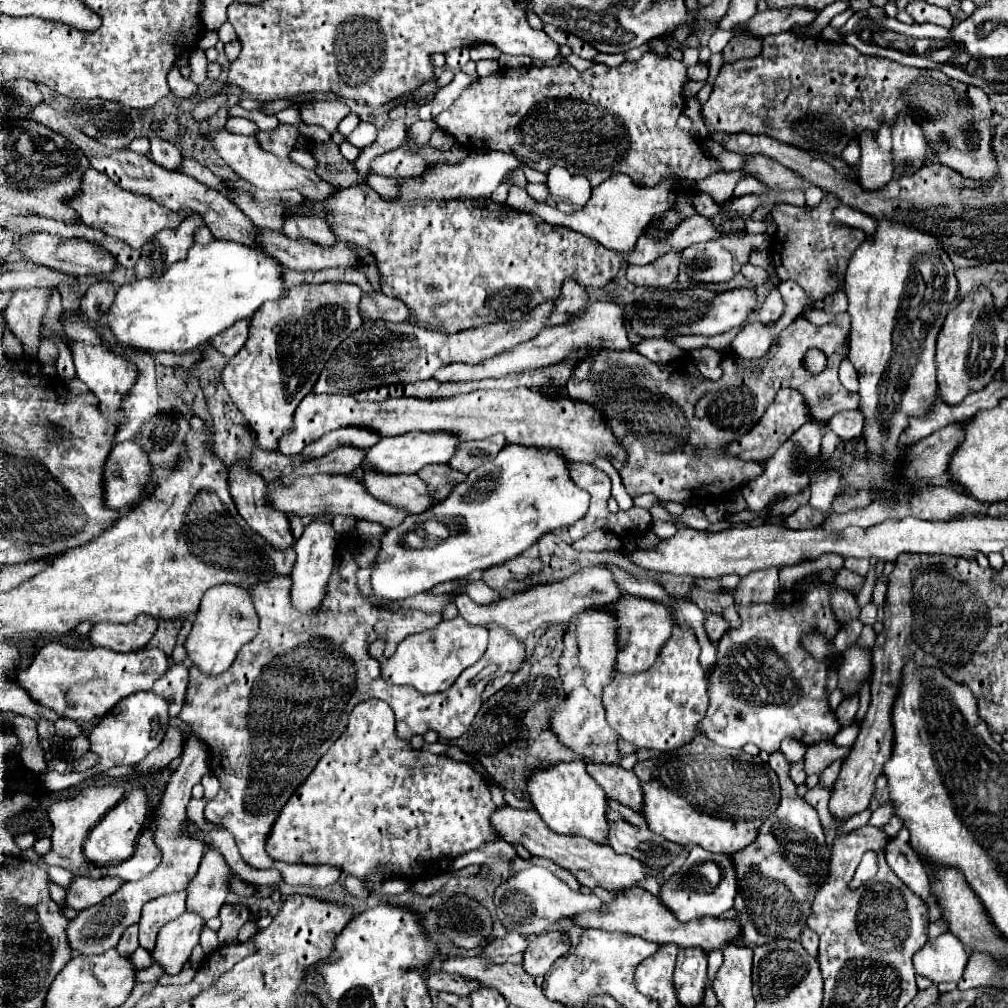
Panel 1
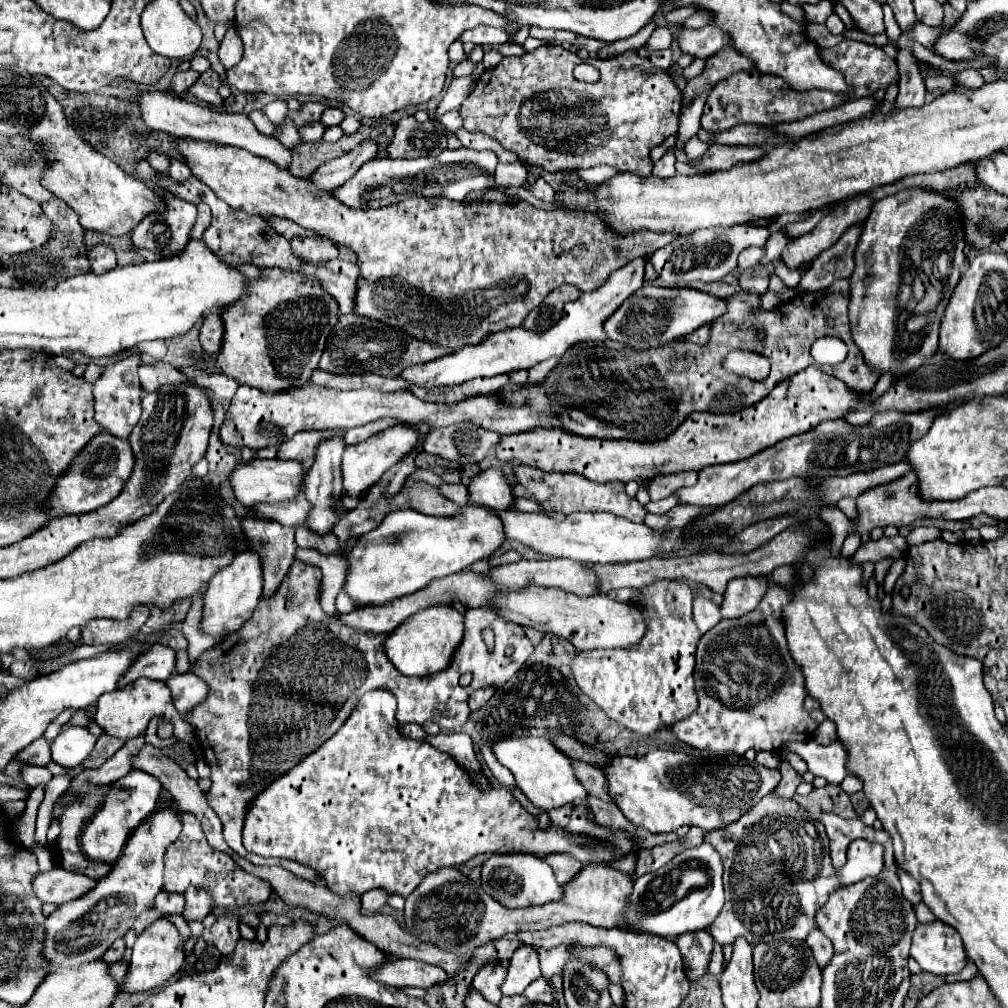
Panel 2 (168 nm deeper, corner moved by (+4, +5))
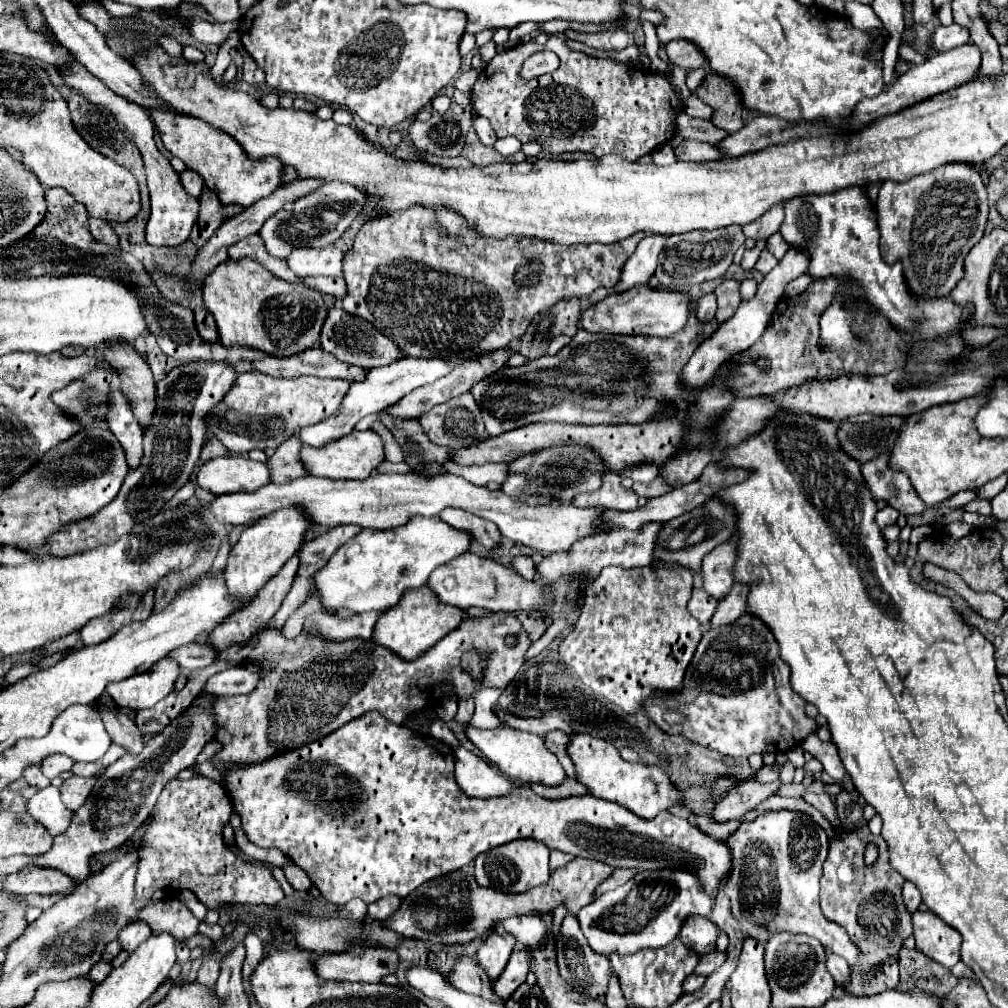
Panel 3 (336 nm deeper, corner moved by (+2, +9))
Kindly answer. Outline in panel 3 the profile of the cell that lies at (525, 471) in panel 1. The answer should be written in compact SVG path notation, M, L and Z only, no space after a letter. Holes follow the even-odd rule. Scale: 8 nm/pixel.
M415 516L407 524L389 530L365 528L355 538L345 542L329 562L313 576L309 596L319 596L325 614L345 608L359 612L385 612L393 608L405 590L427 584L429 574L469 550L471 536L455 530L439 518Z

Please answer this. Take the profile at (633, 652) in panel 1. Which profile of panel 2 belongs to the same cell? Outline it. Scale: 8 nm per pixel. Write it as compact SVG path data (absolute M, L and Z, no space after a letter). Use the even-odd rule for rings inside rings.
M529 586L519 592L499 594L491 608L495 608L505 620L523 628L553 632L569 640L579 652L595 648L631 648L633 644L639 644L641 636L647 632L645 616L637 606L613 600L605 594L573 596L573 592L561 592L561 588Z

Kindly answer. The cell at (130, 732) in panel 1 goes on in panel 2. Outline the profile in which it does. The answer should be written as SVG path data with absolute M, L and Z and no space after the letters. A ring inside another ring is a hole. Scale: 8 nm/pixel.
M139 678L135 680L133 684L117 690L117 692L107 692L103 694L99 700L97 700L97 714L95 714L95 722L97 726L103 730L103 734L107 736L115 736L119 738L121 742L127 742L131 738L137 738L141 734L145 734L147 730L147 724L153 716L164 714L166 722L170 722L173 725L173 735L184 742L191 740L193 736L193 728L191 724L183 722L181 715L173 706L173 700L171 700L171 690L163 684L163 682L157 682L157 680L147 680L147 678Z

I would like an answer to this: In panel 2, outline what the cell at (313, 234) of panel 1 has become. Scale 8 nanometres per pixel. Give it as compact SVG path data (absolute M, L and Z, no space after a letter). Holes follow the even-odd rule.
M295 236L291 240L291 248L293 248L293 252L297 256L301 256L305 260L311 260L311 262L329 260L329 258L337 258L339 256L337 246L325 236L305 236L305 238Z

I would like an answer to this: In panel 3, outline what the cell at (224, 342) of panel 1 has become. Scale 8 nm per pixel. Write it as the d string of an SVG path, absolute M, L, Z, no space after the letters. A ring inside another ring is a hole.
M205 308L195 310L195 326L197 326L197 332L199 332L199 336L203 340L209 340L209 342L217 342L219 340L215 318Z

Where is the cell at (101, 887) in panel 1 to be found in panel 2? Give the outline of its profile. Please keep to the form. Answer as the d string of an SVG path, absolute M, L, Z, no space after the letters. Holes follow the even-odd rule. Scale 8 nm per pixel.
M53 866L51 872L35 876L33 890L43 904L59 906L69 900L77 900L77 896L83 896L85 892L89 892L93 884L97 882L85 874L67 872L61 866Z

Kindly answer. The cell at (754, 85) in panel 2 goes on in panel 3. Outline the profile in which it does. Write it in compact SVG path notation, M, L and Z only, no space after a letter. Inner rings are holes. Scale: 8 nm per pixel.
M695 94L689 96L689 100L685 102L685 112L687 112L691 118L705 118L705 120L709 120L711 114L713 114L713 110L711 110L707 104L703 104Z

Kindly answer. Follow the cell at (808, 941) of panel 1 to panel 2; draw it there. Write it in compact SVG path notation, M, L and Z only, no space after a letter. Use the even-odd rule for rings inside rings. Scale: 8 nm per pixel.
M813 930L813 932L809 932L809 936L807 936L805 942L809 944L811 952L815 954L815 960L819 964L819 968L823 968L829 962L829 958L833 956L833 944L831 944L831 940L825 938L821 932Z

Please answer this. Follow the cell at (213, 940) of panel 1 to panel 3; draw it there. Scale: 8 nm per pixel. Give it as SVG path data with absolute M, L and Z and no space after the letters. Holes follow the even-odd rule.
M131 922L121 928L119 932L119 942L125 952L133 952L143 940L151 936L151 928L145 922Z

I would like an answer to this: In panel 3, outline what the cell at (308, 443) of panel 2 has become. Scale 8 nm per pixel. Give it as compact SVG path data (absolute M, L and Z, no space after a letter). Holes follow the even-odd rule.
M291 436L267 460L267 468L271 468L271 482L283 484L283 482L291 482L307 474L299 460L299 446L301 442L297 440L297 436Z

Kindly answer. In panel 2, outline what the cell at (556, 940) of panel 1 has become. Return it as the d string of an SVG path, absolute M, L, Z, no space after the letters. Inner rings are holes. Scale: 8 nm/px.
M519 946L511 958L507 978L503 982L503 994L523 994L523 990L541 976L537 946Z

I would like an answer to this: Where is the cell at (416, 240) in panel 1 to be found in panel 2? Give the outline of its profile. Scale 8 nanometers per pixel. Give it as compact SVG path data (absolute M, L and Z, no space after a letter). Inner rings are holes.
M179 140L179 150L185 154L185 164L191 168L191 172L233 210L287 218L307 230L329 236L335 244L349 246L357 254L361 268L355 308L357 314L401 328L415 338L427 338L431 342L449 346L453 352L465 346L465 326L475 342L491 332L519 326L525 316L563 282L577 286L581 292L593 292L617 268L635 258L651 256L657 248L663 248L677 238L677 232L649 230L629 232L623 236L609 230L595 214L565 210L547 212L523 200L517 204L501 204L415 196L379 210L345 208L345 204L341 204L331 192L317 190L313 182L295 178L289 174L289 170L277 168L273 162L253 156L247 150L195 140Z

